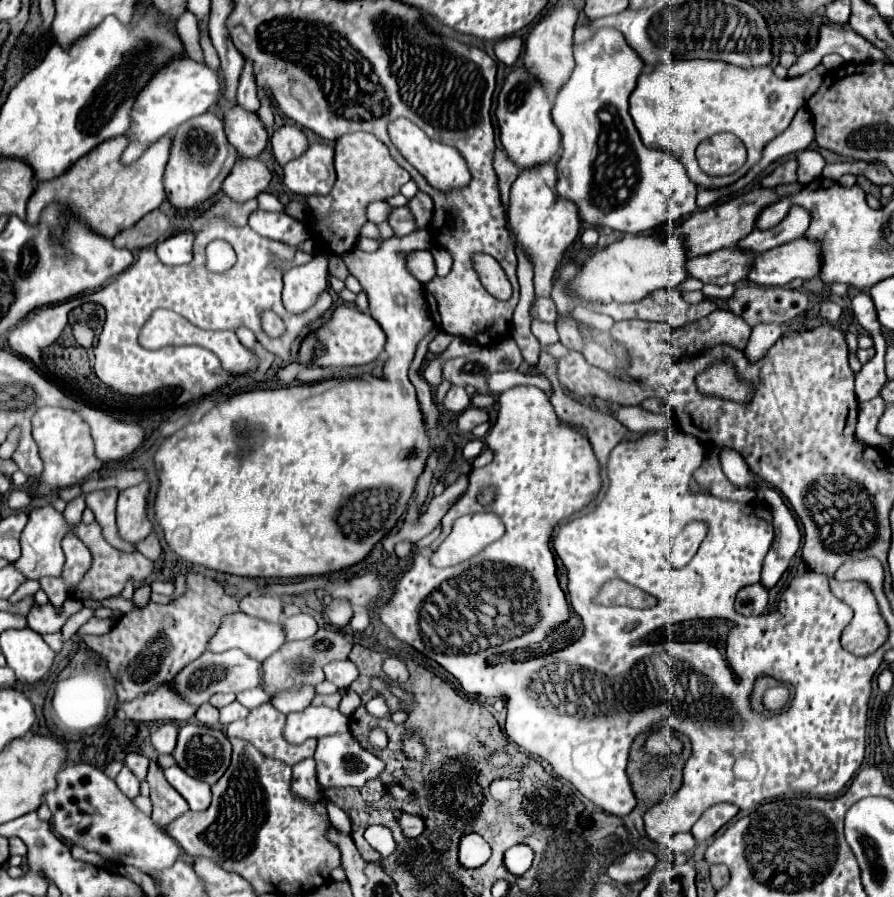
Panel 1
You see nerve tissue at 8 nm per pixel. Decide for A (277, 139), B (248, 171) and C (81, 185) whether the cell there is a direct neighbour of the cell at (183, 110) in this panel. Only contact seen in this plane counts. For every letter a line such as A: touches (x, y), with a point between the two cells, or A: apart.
A: apart
B: apart
C: touches (142, 152)

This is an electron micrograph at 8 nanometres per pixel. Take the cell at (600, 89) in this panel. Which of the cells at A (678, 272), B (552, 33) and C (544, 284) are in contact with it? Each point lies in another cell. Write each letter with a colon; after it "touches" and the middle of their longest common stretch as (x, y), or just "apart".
A: touches (639, 234)
B: touches (571, 71)
C: touches (565, 197)

